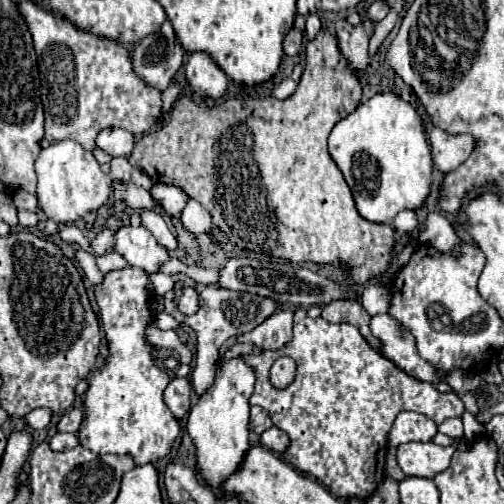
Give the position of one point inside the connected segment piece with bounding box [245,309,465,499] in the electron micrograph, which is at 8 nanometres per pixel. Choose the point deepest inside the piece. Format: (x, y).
(338, 411)

